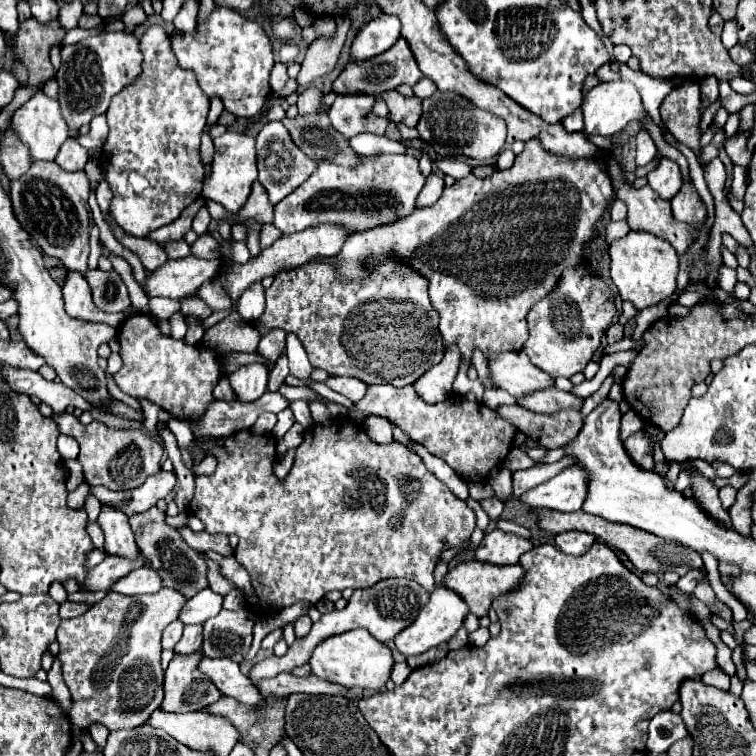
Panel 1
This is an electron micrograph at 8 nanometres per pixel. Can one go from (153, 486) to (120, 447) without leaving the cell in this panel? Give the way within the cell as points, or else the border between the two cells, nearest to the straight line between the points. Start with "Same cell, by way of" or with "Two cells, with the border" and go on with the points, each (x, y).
Two cells, with the border (87, 487), (104, 486), (112, 491), (132, 490), (140, 487), (148, 477), (161, 470)

